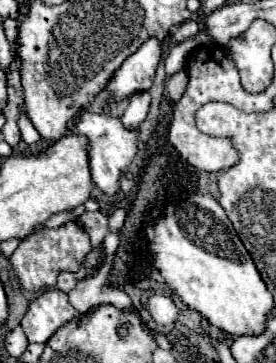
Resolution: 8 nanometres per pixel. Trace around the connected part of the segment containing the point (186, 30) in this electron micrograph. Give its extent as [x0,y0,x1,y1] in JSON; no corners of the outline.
[164,21,200,51]

